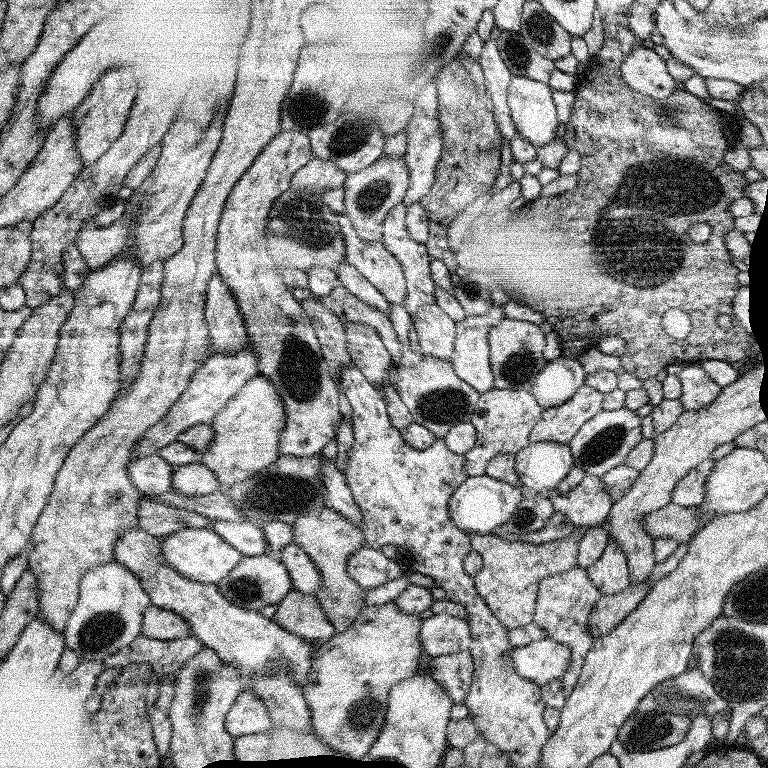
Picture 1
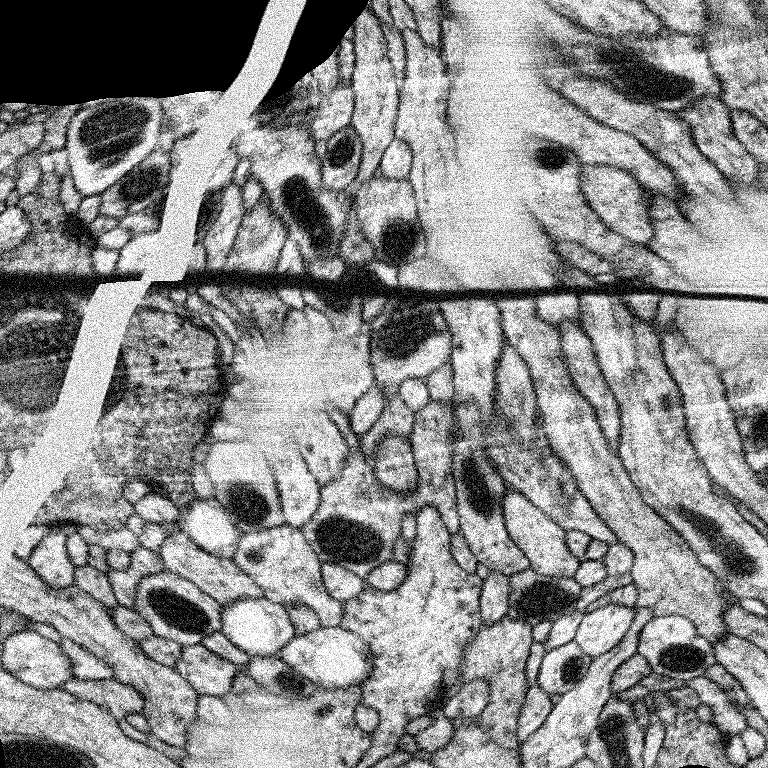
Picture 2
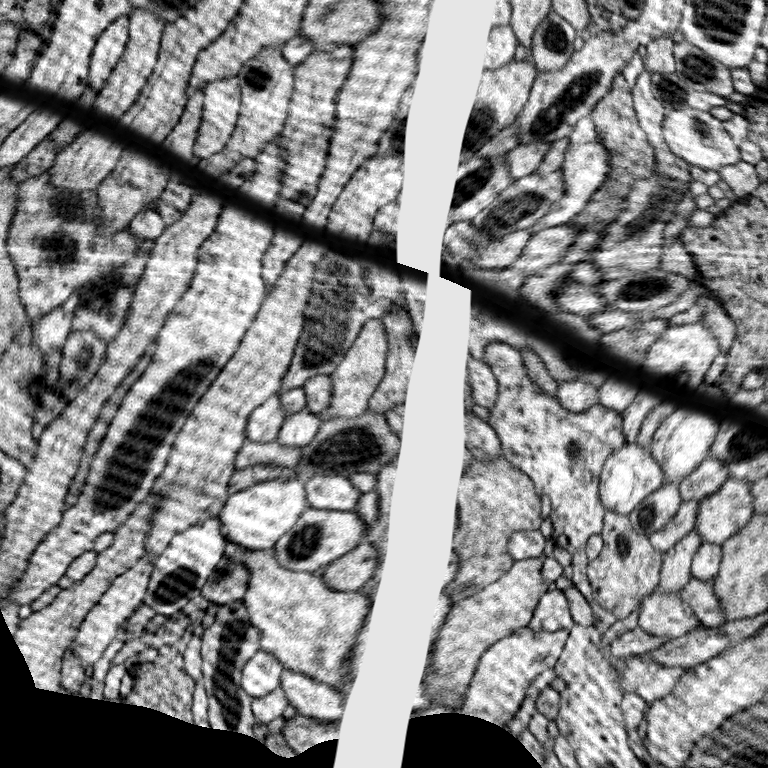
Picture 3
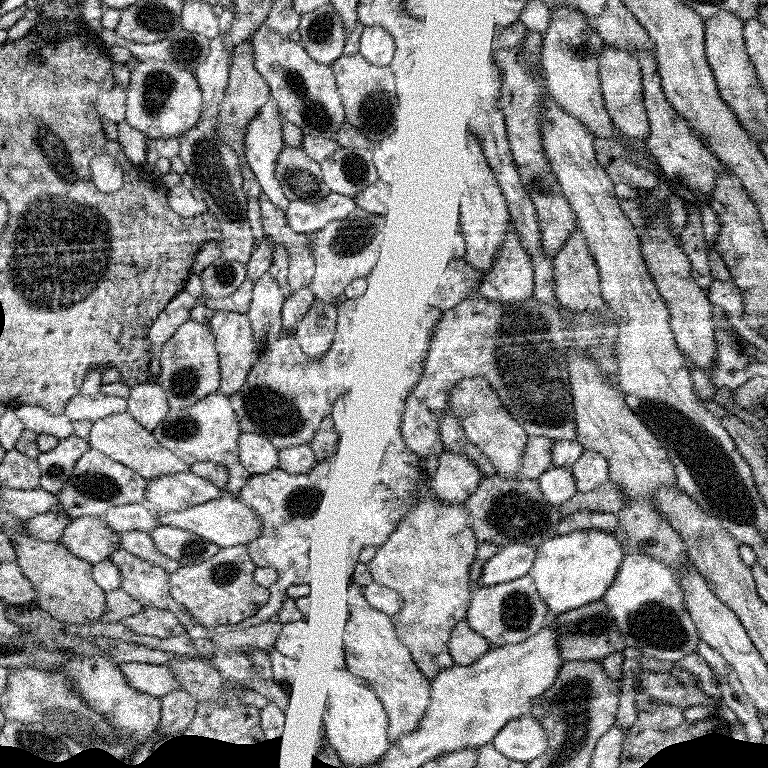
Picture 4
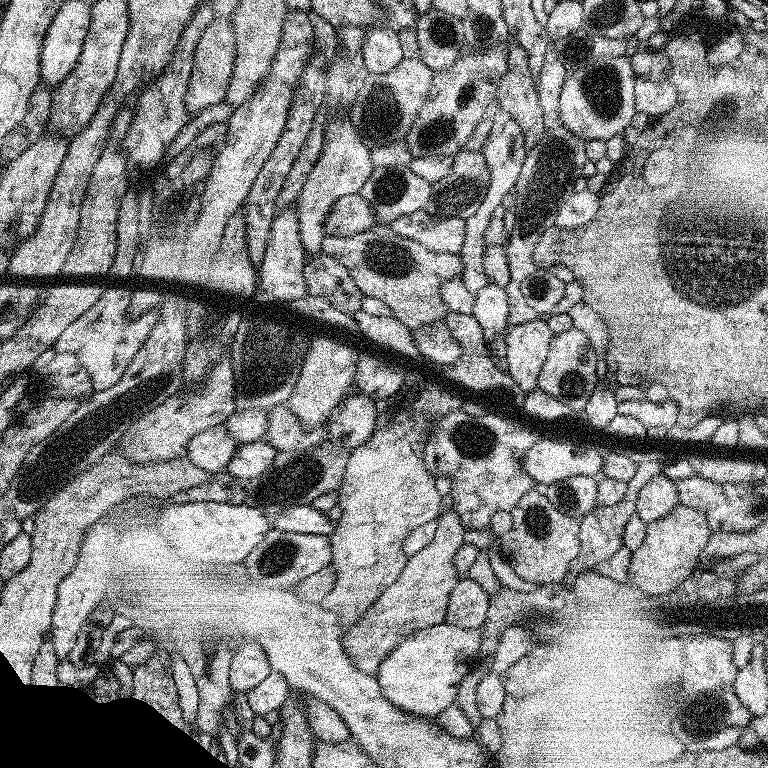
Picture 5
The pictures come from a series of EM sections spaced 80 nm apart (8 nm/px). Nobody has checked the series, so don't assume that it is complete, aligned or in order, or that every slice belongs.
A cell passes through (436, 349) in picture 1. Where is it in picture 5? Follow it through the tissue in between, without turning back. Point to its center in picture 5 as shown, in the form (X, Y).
(490, 310)

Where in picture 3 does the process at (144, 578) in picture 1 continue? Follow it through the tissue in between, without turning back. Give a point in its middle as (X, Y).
(313, 631)

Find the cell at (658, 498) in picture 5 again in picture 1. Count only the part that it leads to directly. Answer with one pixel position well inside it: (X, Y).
(588, 502)

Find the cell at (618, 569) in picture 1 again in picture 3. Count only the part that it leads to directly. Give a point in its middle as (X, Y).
(700, 597)

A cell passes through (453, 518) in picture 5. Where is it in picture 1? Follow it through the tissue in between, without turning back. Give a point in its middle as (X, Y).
(348, 672)

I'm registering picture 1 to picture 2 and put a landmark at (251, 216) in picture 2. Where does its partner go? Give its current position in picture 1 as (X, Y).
(474, 59)

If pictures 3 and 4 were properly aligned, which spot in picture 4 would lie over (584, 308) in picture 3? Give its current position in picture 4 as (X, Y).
(252, 282)

